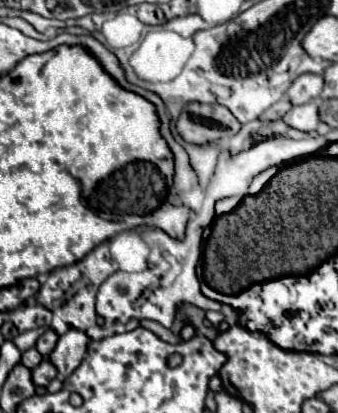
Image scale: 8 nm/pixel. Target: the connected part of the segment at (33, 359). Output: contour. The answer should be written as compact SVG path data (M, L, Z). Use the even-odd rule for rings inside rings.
M27 349L23 355L21 355L21 363L25 365L25 367L29 367L29 369L33 369L33 367L37 367L39 363L41 363L41 355L37 353L37 349Z

